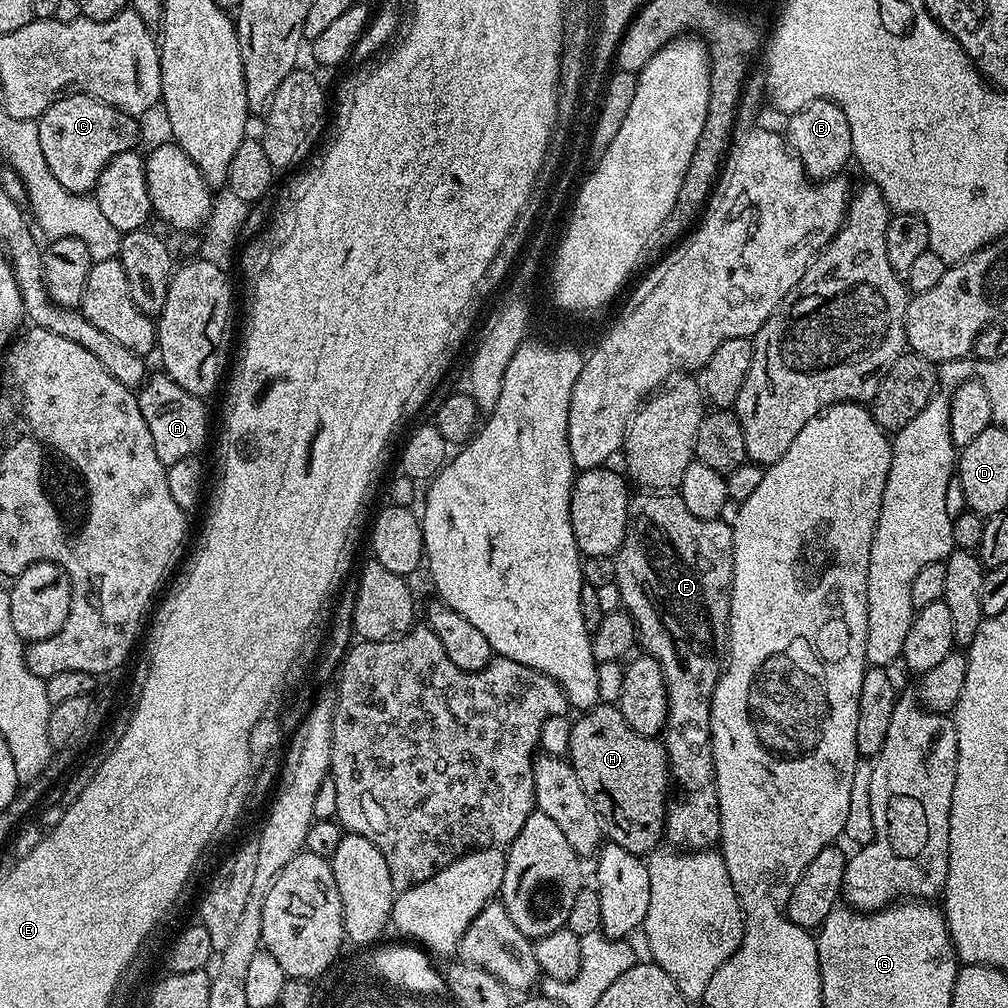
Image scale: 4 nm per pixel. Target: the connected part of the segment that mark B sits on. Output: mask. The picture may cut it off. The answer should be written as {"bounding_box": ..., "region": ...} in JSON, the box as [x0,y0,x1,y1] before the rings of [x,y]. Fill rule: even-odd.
{"bounding_box":[786,100,853,182],"region":[[[810,100],[808,101],[808,104],[806,106],[802,106],[799,110],[796,112],[791,113],[787,117],[788,120],[788,132],[786,131],[786,143],[791,149],[791,151],[796,153],[796,156],[798,157],[801,162],[804,163],[804,170],[808,173],[809,177],[813,181],[819,182],[821,180],[830,180],[836,177],[839,177],[841,175],[840,172],[844,168],[844,163],[847,162],[847,160],[851,161],[853,159],[852,154],[852,143],[850,142],[850,122],[846,122],[846,114],[836,105],[835,100]]]}

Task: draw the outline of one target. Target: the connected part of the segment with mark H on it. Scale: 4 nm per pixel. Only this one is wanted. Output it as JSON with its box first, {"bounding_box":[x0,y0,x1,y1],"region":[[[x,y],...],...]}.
{"bounding_box":[566,703,670,858],"region":[[[597,703],[596,707],[581,711],[577,716],[580,717],[572,720],[570,746],[566,756],[578,774],[578,782],[582,782],[582,790],[586,790],[590,802],[604,822],[607,839],[613,840],[618,847],[628,851],[625,853],[636,858],[651,853],[659,845],[656,843],[663,841],[666,836],[664,815],[668,813],[670,799],[668,749],[657,737],[635,732],[622,718],[620,709],[615,704]]]}

